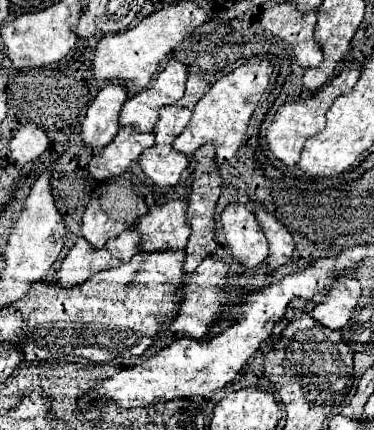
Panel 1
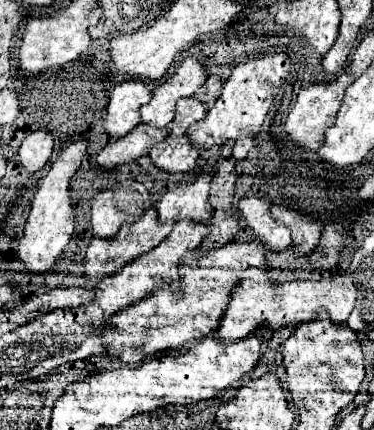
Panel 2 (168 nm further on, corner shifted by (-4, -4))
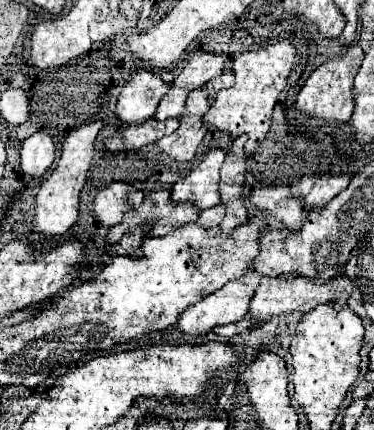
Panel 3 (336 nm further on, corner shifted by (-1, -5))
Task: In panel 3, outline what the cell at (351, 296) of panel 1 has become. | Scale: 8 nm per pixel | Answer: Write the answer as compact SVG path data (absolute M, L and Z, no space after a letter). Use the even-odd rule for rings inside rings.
M261 276L261 282L249 302L249 316L257 324L263 324L281 312L309 312L319 304L329 304L329 286L331 282L313 284L307 278L279 280Z

